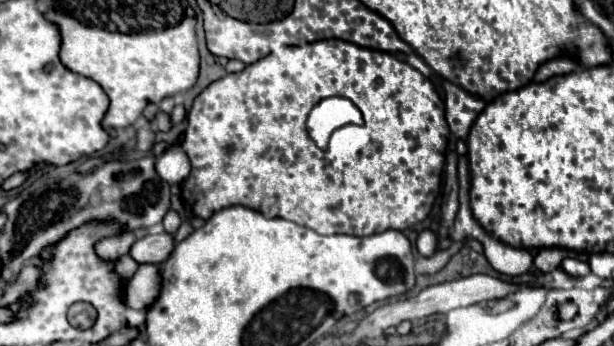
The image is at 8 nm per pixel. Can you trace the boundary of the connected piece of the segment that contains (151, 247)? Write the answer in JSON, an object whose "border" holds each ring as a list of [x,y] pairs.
{"border":[[[162,233],[162,235],[144,235],[140,237],[132,249],[130,255],[138,263],[152,263],[152,265],[162,265],[174,251],[174,235]]]}

